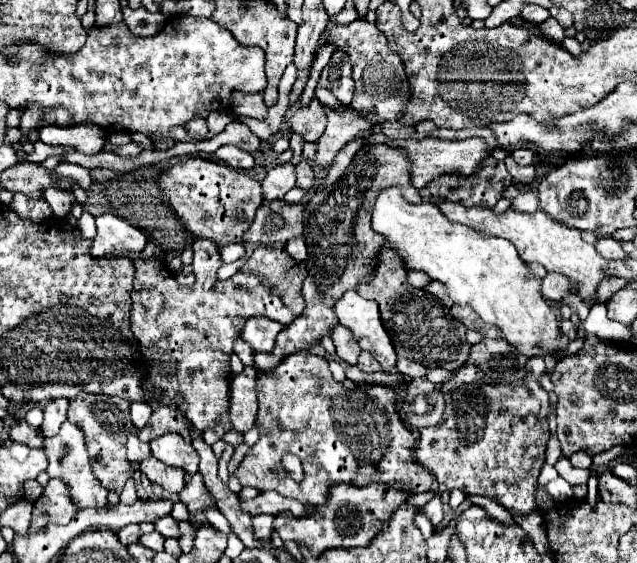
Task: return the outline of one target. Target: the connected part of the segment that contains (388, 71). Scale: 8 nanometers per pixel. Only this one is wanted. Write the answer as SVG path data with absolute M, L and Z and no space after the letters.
M355 20L347 26L329 26L329 44L345 48L353 62L355 94L349 104L351 110L359 112L374 125L382 120L397 120L407 110L413 94L409 78L405 74L405 64L375 24L369 24L367 20Z

